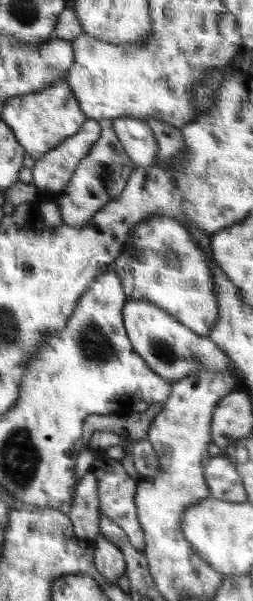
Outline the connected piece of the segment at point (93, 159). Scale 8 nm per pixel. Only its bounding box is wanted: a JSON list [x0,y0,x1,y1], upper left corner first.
[53,121,135,228]

